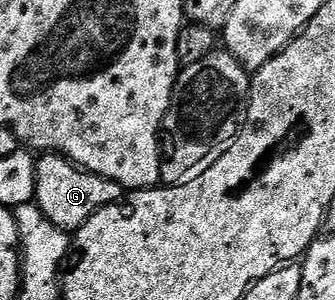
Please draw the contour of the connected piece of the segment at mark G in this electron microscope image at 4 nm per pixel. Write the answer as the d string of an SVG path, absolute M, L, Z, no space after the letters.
M43 153L35 160L35 206L57 225L57 229L74 233L101 209L120 202L124 198L125 189L117 181L94 175L82 167L66 159L63 155Z

